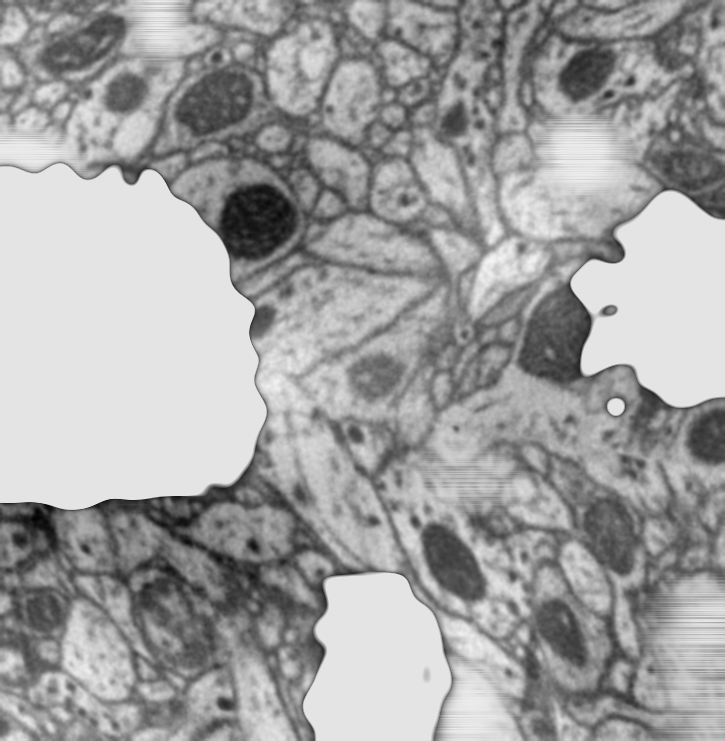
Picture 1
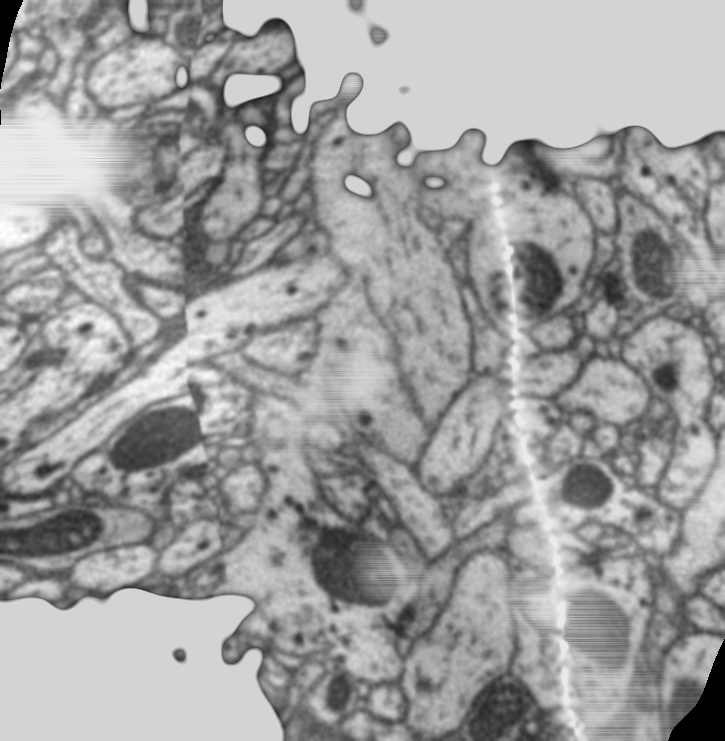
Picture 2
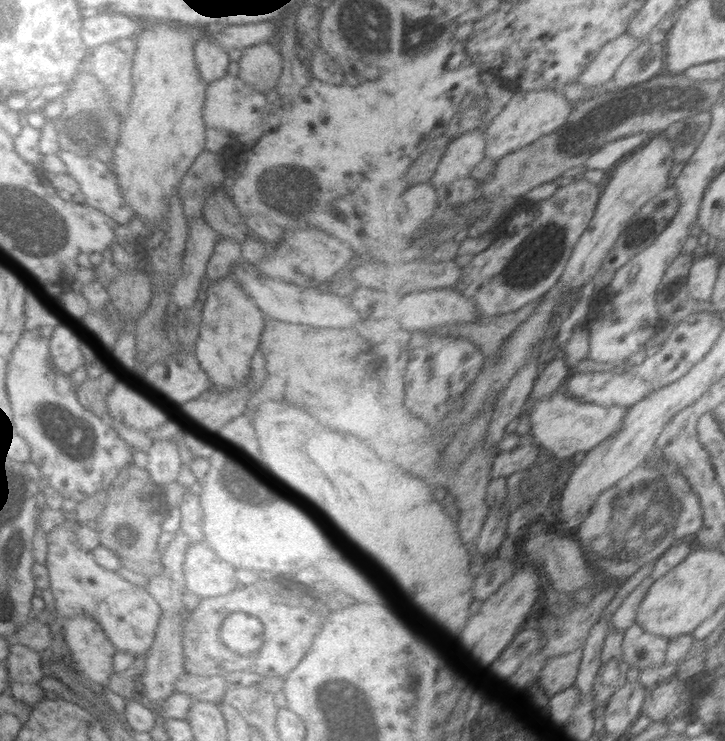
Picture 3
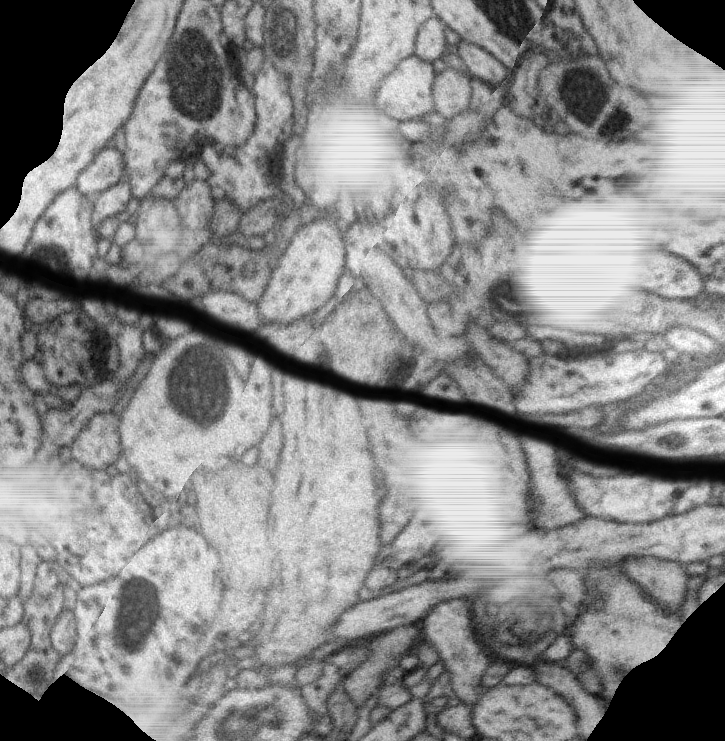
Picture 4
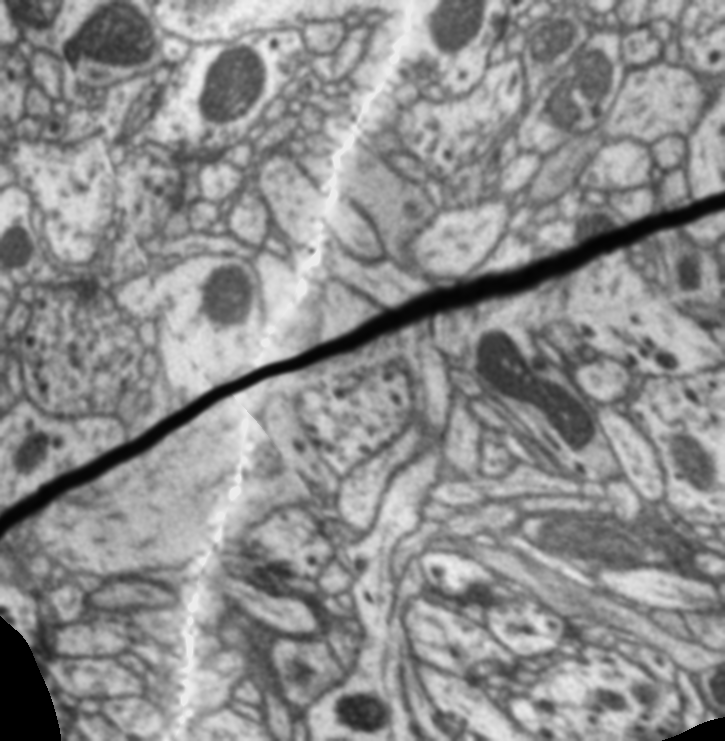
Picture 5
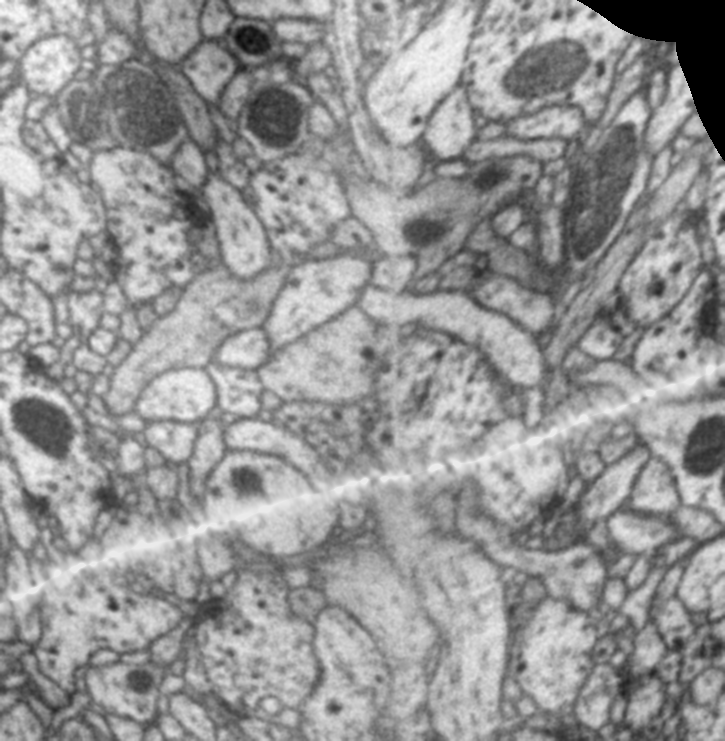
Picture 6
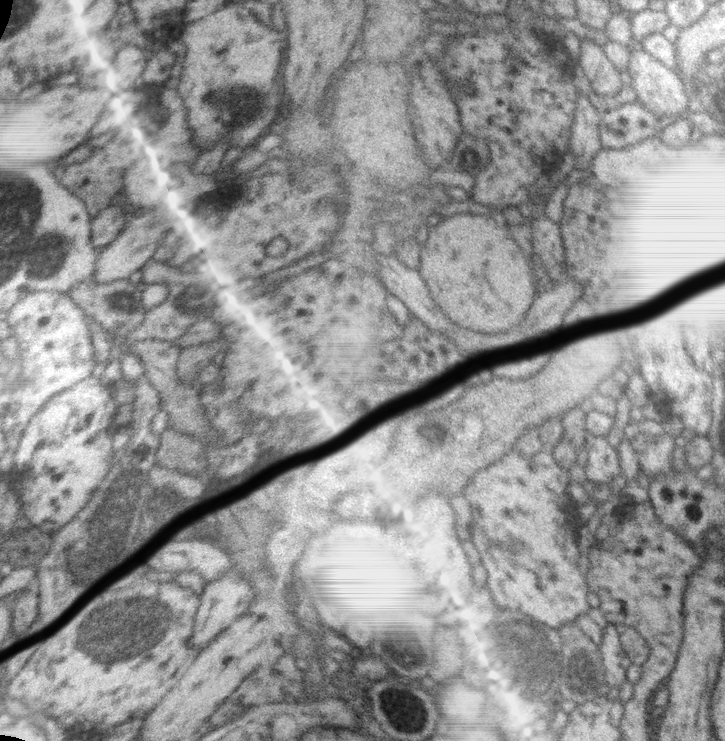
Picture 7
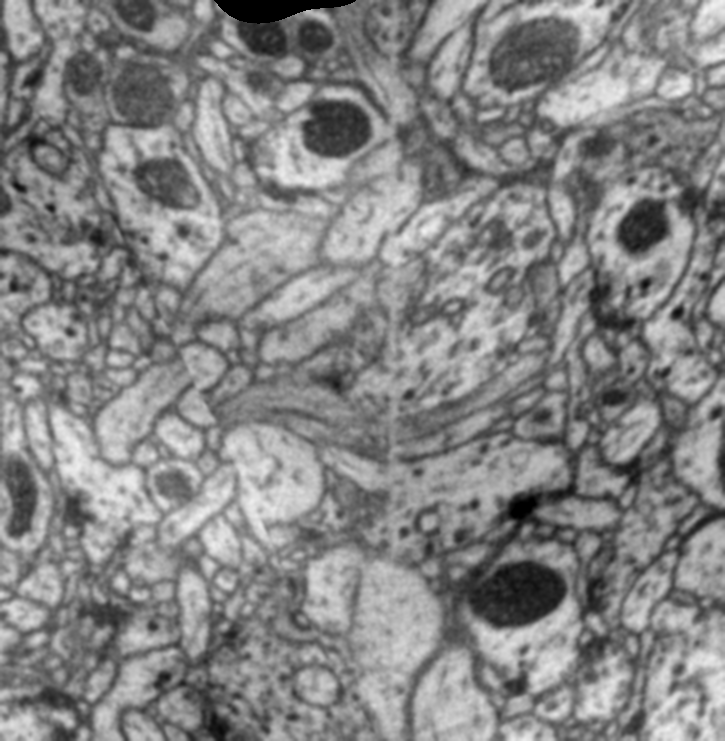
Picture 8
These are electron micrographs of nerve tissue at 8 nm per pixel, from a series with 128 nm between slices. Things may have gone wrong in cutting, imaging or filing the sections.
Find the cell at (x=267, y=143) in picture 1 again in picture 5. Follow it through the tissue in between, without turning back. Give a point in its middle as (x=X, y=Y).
(x=217, y=179)

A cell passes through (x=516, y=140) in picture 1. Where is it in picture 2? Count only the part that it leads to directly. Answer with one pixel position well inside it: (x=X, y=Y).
(x=537, y=547)

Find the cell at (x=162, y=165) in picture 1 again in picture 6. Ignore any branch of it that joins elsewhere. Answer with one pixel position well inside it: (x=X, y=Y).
(x=216, y=560)

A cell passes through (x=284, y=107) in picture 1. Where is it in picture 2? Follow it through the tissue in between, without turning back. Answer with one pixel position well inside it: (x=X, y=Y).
(x=669, y=352)

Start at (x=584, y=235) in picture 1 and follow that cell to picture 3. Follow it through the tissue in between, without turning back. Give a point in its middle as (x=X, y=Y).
(x=162, y=136)

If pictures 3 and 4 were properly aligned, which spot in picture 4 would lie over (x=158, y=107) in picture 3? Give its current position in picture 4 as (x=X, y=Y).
(x=358, y=54)

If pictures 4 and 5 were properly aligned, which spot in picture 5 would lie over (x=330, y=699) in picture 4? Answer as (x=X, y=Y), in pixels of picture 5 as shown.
(x=94, y=613)

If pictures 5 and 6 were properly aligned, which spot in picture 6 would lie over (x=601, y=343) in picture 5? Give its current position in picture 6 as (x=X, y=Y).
(x=425, y=131)

